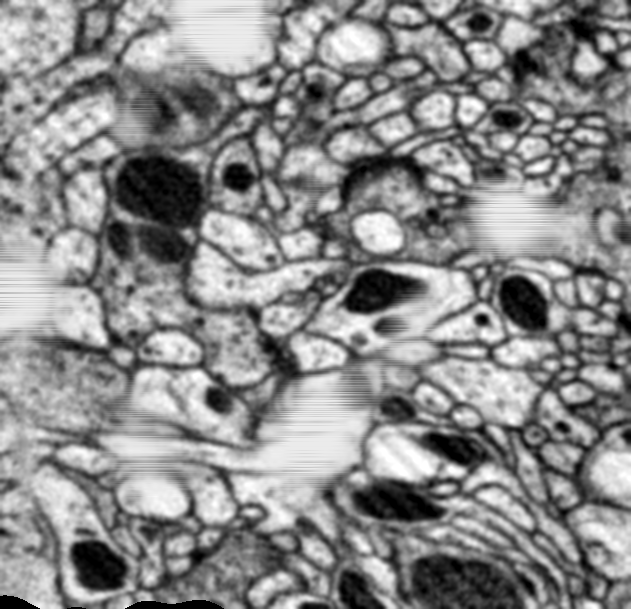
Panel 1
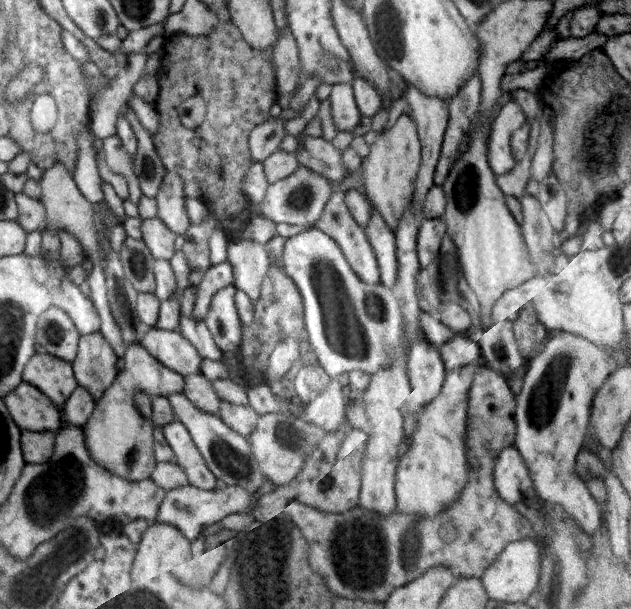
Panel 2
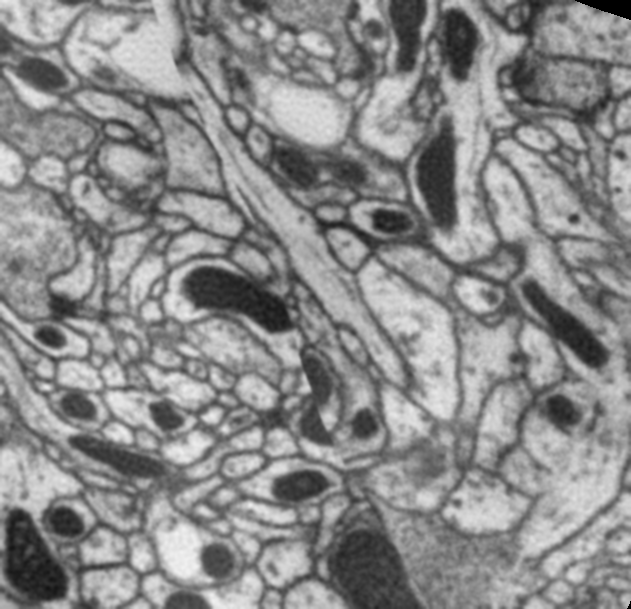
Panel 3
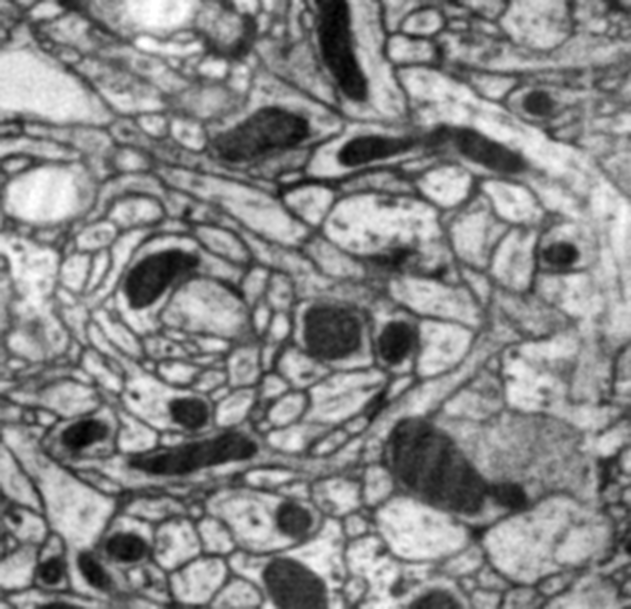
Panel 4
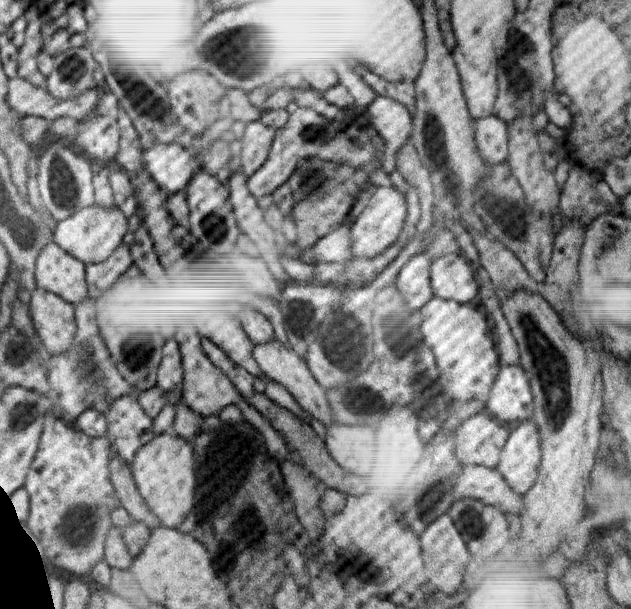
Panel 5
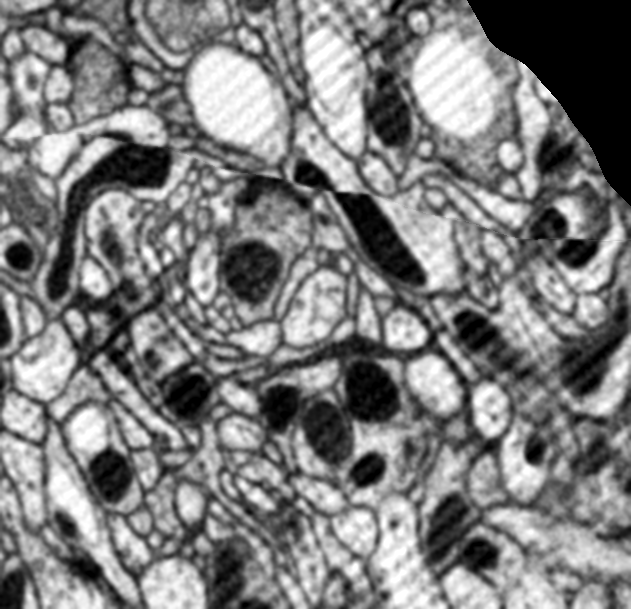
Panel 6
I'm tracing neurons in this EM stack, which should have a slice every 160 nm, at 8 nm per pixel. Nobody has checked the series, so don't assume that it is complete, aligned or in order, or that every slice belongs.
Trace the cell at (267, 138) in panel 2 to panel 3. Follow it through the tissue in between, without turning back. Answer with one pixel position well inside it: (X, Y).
(69, 288)

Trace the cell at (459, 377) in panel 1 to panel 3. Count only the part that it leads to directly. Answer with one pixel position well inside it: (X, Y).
(191, 164)

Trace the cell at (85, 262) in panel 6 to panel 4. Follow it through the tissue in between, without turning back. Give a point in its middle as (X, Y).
(133, 438)

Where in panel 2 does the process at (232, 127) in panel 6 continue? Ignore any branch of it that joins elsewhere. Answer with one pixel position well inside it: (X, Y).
(344, 110)

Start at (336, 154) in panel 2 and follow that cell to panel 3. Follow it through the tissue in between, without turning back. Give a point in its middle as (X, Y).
(110, 218)

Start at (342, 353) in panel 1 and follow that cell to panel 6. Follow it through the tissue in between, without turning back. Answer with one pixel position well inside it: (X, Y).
(403, 331)

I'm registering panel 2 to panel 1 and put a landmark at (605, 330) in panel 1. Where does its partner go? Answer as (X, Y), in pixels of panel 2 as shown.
(302, 105)

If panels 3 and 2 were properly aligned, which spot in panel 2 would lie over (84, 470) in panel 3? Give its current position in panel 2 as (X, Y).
(96, 304)

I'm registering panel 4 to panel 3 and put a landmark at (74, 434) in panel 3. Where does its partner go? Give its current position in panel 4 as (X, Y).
(104, 458)

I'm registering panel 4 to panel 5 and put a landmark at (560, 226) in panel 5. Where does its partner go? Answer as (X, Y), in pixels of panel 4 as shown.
(298, 87)

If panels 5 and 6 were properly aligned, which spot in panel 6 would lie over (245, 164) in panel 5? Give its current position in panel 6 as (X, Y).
(175, 268)

